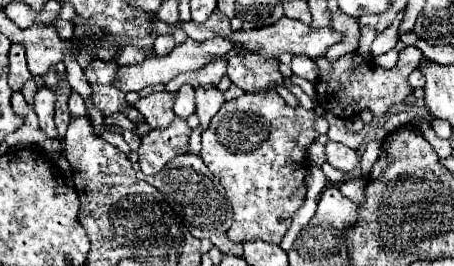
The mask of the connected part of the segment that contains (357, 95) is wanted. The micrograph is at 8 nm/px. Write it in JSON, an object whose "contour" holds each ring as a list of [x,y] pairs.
{"contour":[[[406,47],[400,53],[400,59],[393,69],[384,69],[375,63],[366,63],[366,59],[360,57],[358,53],[348,53],[334,63],[328,63],[324,57],[318,57],[314,61],[320,69],[320,77],[316,81],[316,93],[320,105],[326,111],[338,115],[340,119],[346,119],[362,113],[364,109],[372,109],[376,117],[382,117],[388,109],[400,105],[412,93],[408,75],[422,61],[422,51],[418,47]]]}

